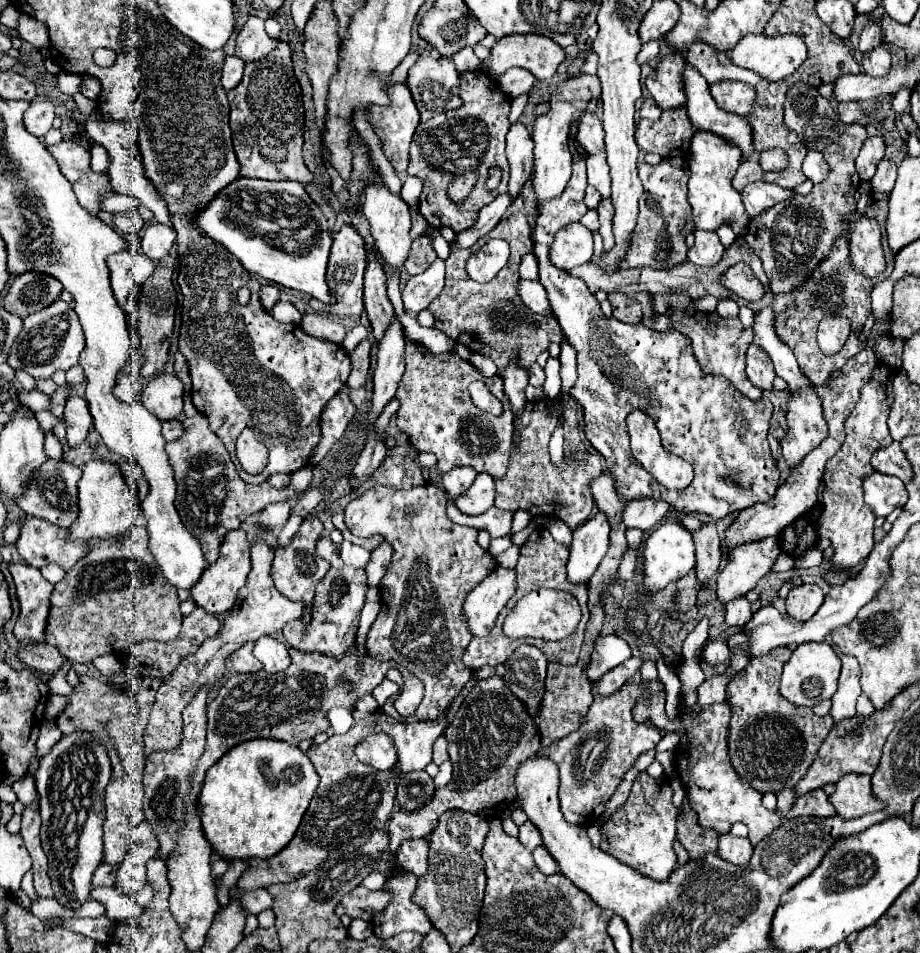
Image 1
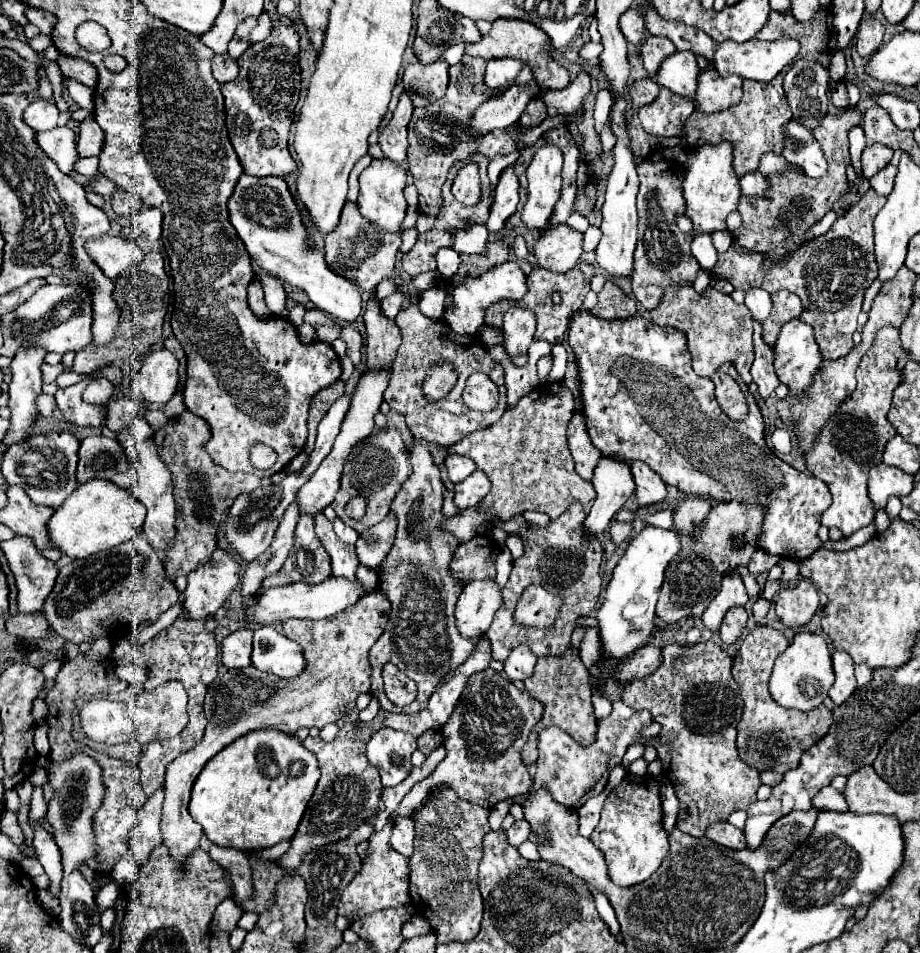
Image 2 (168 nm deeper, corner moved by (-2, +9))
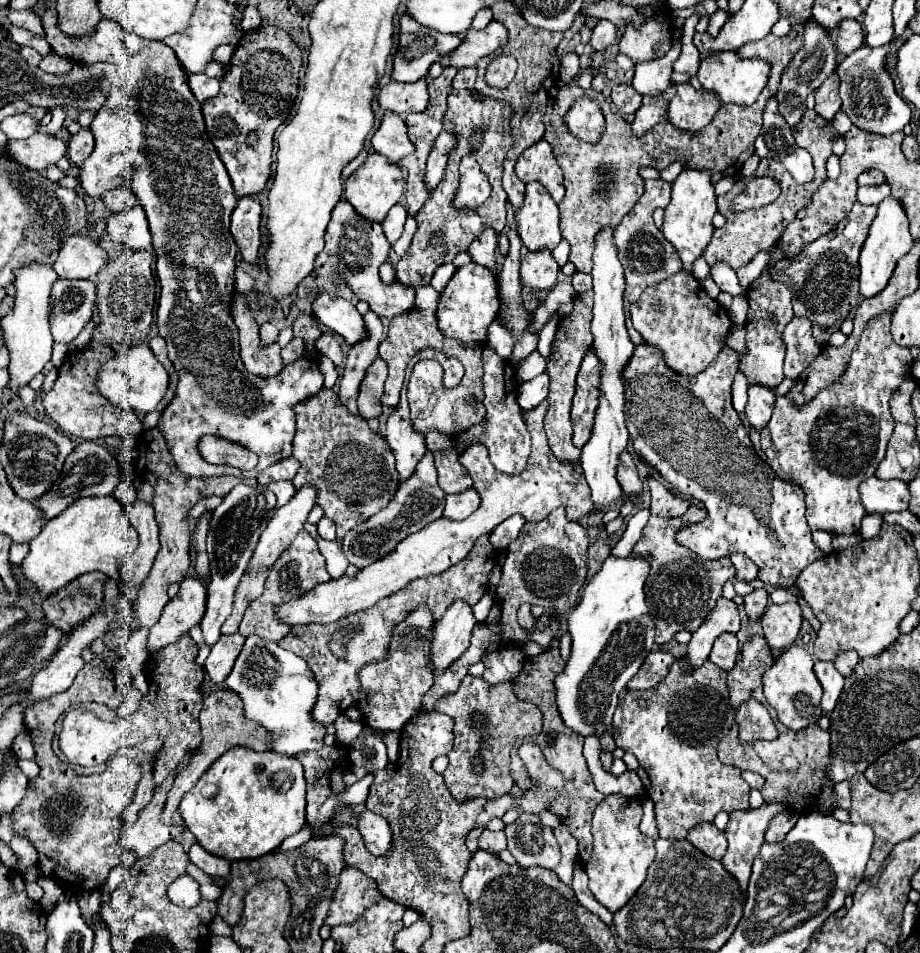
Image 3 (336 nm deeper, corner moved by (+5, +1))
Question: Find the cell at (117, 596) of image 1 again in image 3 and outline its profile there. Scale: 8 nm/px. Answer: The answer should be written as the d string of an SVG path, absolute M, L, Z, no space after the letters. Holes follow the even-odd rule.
M86 573L74 581L70 581L58 595L50 595L44 599L44 615L46 619L70 633L76 625L96 613L102 605L102 591L106 583L104 573Z

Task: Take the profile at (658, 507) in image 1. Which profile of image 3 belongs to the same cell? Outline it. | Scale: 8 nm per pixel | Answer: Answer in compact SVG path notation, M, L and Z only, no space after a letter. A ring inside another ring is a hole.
M622 451L620 459L618 459L618 467L616 467L616 475L618 475L618 483L622 487L622 491L626 495L638 495L642 489L642 481L638 479L638 471L634 465L634 459L628 451Z

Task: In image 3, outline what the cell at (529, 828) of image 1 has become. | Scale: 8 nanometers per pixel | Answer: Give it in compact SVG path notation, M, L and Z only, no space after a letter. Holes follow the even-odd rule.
M484 829L482 835L478 837L478 849L490 851L490 853L498 853L498 851L506 849L504 831L488 831L488 829Z

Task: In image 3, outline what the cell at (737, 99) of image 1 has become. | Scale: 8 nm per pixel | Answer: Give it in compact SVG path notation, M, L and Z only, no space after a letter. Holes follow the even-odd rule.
M682 83L678 85L676 97L668 103L666 117L680 131L696 133L712 121L720 107L722 103L710 91L696 91L692 85Z

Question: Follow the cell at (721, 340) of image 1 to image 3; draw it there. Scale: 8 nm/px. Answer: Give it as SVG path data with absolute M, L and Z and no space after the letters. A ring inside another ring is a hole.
M686 269L670 275L662 283L646 287L640 299L630 305L630 319L642 339L662 351L666 365L684 375L704 371L716 359L732 329L726 309L718 307Z

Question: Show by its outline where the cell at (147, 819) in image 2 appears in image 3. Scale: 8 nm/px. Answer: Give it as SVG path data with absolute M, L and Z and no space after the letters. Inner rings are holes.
M190 751L190 755L186 759L182 759L182 763L162 781L162 785L156 787L154 799L138 813L138 819L131 825L123 825L119 843L126 849L134 849L138 859L144 855L150 855L162 843L178 839L182 835L184 825L182 823L164 825L162 823L162 811L166 805L166 795L172 789L176 775L188 765L192 755L194 755L194 751Z

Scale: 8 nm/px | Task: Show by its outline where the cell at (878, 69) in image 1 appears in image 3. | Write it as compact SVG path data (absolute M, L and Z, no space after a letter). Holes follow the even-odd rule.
M844 19L838 25L838 37L836 37L836 49L844 55L852 53L854 49L864 45L864 31L862 25L856 19Z

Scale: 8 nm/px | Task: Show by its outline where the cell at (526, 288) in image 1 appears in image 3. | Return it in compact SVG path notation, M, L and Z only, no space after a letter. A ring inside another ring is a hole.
M468 263L460 269L456 269L454 277L448 281L446 289L440 293L438 303L438 329L452 339L460 339L464 343L470 341L486 341L488 325L496 319L496 313L500 309L498 301L498 287L494 275L486 267L478 267L474 263Z

